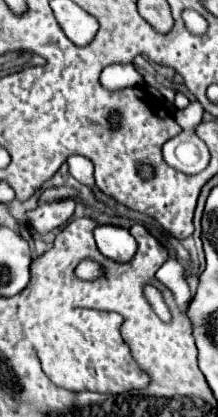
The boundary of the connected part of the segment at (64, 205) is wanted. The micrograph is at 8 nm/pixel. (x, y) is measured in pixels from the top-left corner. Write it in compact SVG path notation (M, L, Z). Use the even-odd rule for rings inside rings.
M72 198L58 200L52 204L42 204L28 214L30 226L34 226L40 234L46 234L48 230L58 228L60 224L66 224L74 214L74 208L76 208L76 202Z

